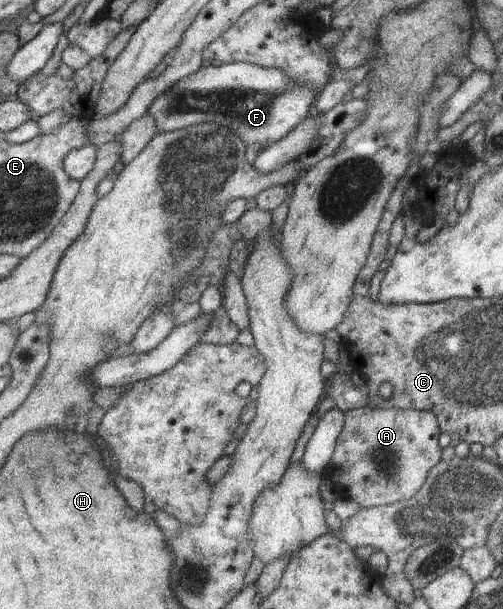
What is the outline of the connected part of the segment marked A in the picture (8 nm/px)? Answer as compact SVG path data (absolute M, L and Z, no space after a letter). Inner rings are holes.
M361 407L343 413L342 428L330 460L329 475L333 475L335 489L356 501L361 508L377 507L410 498L425 482L429 471L441 461L440 435L437 418L429 411L417 409L371 409Z

